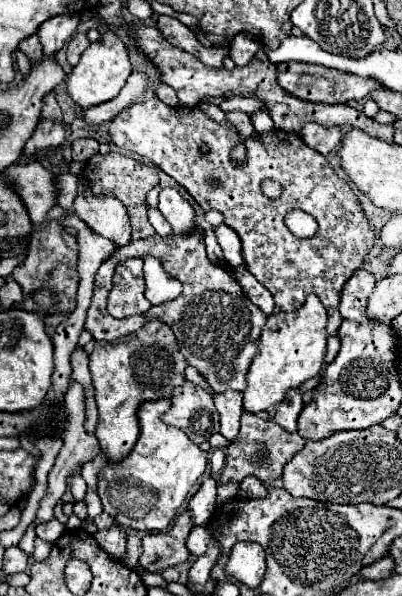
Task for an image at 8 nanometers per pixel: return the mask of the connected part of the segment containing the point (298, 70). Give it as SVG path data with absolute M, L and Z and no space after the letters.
M278 63L278 83L280 87L298 97L298 99L306 99L310 103L346 103L350 99L364 99L372 89L380 89L382 85L376 83L376 79L366 79L360 75L352 75L346 71L336 71L336 69L328 69L322 65L310 65L310 63Z

